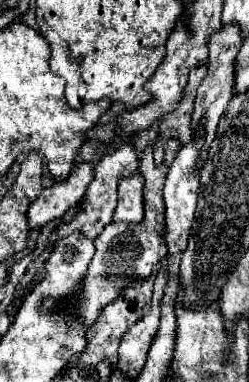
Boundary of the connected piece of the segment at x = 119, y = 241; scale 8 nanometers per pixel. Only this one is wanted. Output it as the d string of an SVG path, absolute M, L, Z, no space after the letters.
M146 147L146 151L142 153L140 159L140 175L144 177L144 221L140 223L110 223L104 227L104 231L94 239L96 245L96 253L88 265L88 271L84 275L82 281L82 291L78 291L76 295L70 295L68 299L58 301L58 309L66 311L66 315L72 315L72 319L66 319L66 323L72 321L82 321L86 327L92 327L96 323L96 319L100 317L102 309L110 303L116 301L122 293L122 289L126 289L126 285L130 287L136 281L144 281L148 279L154 269L156 263L166 257L168 247L166 247L166 209L164 209L164 199L162 199L162 189L164 189L164 179L168 175L168 167L172 163L172 155L164 157L164 163L160 167L154 165L152 159L152 147Z

